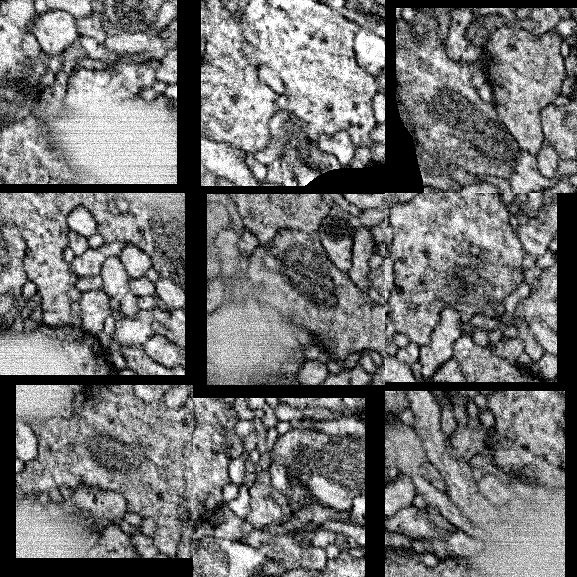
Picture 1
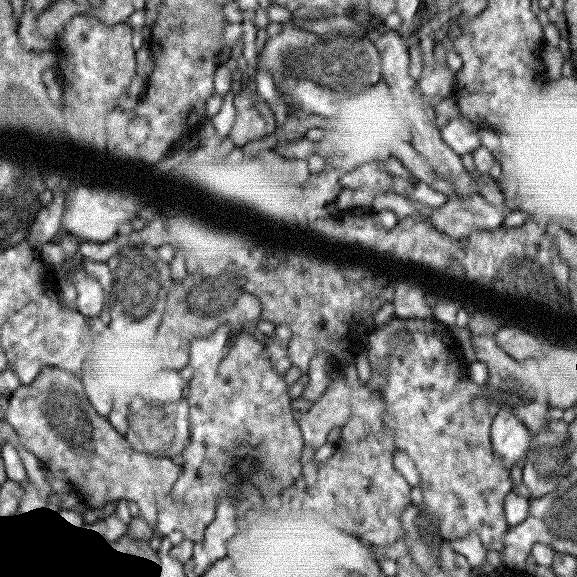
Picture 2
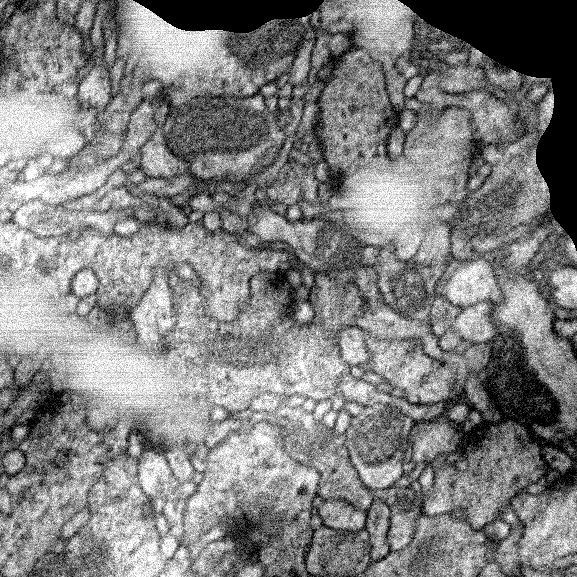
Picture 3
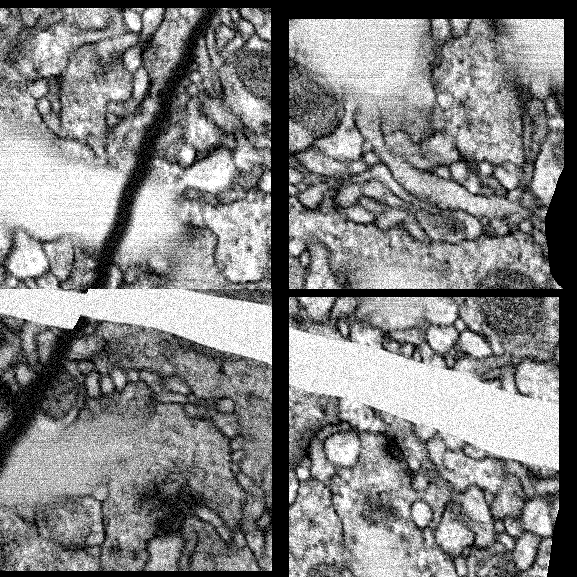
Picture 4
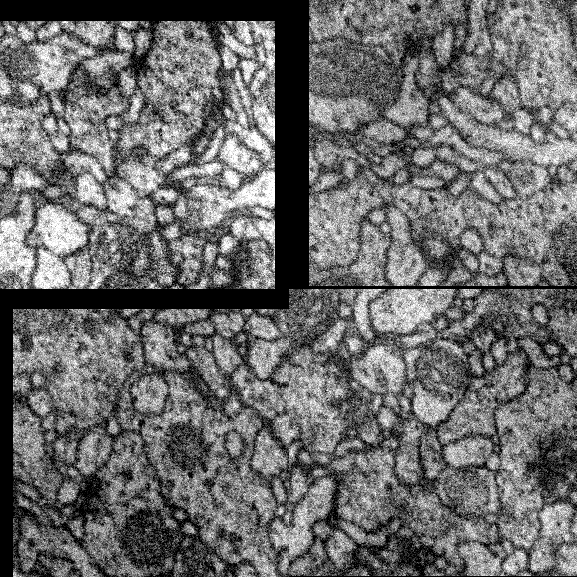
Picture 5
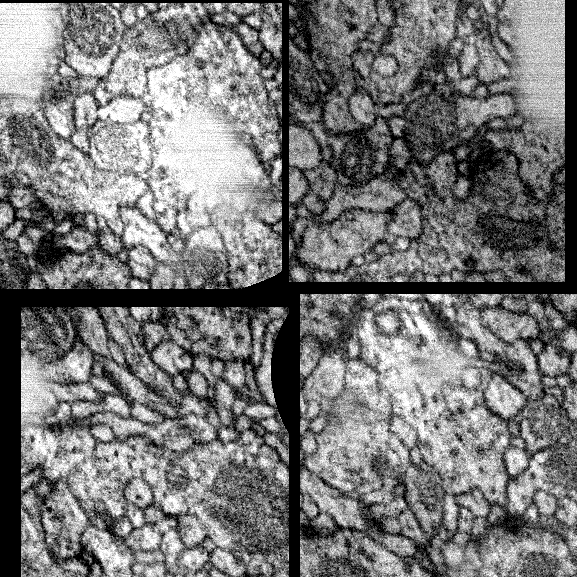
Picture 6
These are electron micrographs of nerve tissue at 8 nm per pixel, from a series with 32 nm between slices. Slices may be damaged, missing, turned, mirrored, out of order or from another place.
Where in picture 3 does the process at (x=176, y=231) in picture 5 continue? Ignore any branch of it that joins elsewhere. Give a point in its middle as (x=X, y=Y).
(x=366, y=275)

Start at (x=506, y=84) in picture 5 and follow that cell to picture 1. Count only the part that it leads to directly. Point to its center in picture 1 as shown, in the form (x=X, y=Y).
(x=496, y=493)

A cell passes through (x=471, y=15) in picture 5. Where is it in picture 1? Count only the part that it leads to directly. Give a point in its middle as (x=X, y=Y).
(x=464, y=443)

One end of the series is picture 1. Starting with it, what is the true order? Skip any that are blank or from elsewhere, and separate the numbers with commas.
1, 2, 6, 3, 4, 5

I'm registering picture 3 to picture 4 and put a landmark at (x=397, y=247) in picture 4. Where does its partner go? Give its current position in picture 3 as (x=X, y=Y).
(x=89, y=252)

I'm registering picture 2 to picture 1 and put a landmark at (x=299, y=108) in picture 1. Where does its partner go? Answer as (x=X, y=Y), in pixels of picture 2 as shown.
(x=432, y=503)

